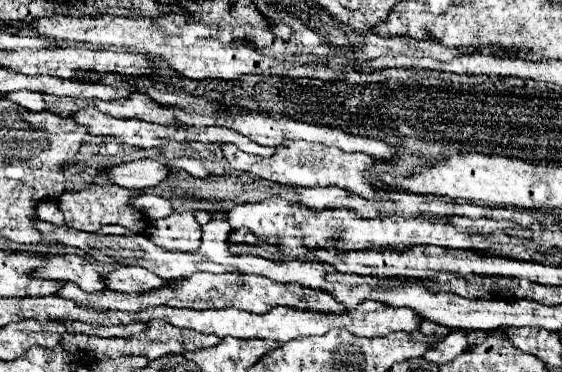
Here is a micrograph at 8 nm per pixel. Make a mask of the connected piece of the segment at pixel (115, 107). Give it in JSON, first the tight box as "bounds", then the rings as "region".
{"bounds":[93,92,175,124],"region":[[[131,92],[123,100],[93,100],[93,104],[109,116],[115,118],[139,118],[155,124],[175,124],[175,116],[165,106],[157,104],[155,100],[149,100],[147,94]]]}

